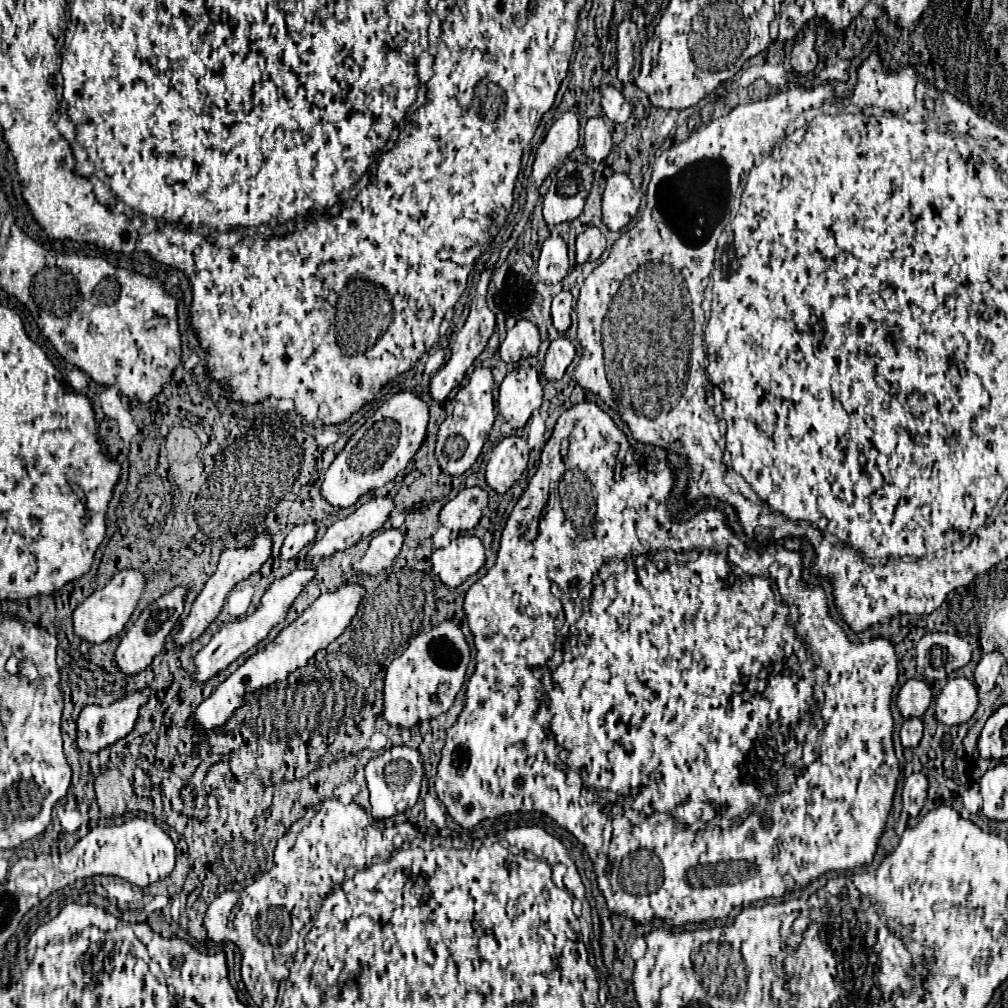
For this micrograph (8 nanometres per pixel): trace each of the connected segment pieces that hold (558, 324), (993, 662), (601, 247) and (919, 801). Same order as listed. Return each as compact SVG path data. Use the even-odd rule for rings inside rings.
M562 290L552 300L552 322L560 334L564 334L570 328L570 316L572 316L572 294L568 290Z
M990 652L978 662L974 678L982 692L990 692L996 686L996 676L1000 674L1002 662L1004 662L1004 656L1000 652Z
M592 226L576 236L575 245L576 262L584 264L584 262L598 260L602 256L602 252L606 250L606 238L596 226Z
M912 774L908 776L904 790L902 790L902 804L904 810L916 818L926 802L926 792L928 792L928 780L924 774Z

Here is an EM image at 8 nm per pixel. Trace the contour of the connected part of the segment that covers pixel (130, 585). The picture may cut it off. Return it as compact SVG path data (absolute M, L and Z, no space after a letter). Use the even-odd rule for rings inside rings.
M122 570L118 572L106 586L104 590L94 590L74 612L72 612L72 626L74 626L74 632L86 640L86 642L92 642L92 644L100 644L100 642L106 642L108 638L112 636L118 636L130 614L134 612L140 596L142 596L142 590L144 590L144 576L136 570Z

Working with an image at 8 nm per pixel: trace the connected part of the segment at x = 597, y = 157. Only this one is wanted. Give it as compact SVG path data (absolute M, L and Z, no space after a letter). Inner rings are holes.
M590 118L584 128L584 152L592 162L602 162L612 148L612 136L602 118Z

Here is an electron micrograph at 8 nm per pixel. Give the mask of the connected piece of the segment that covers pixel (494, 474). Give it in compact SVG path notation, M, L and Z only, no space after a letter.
M508 436L490 454L486 464L486 482L498 494L504 494L528 466L528 444L524 438Z

